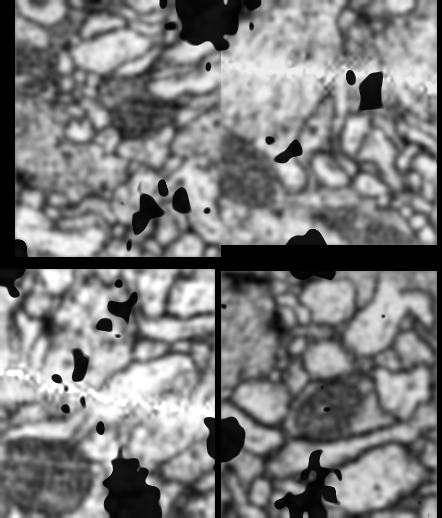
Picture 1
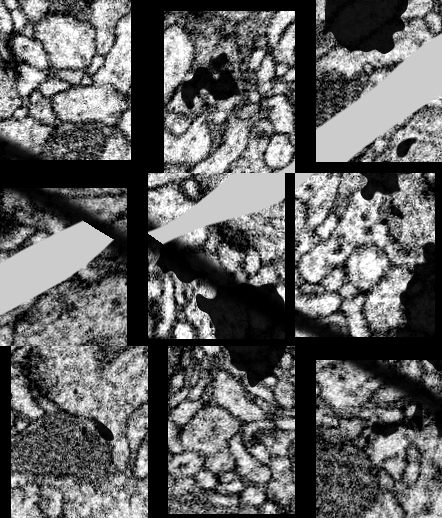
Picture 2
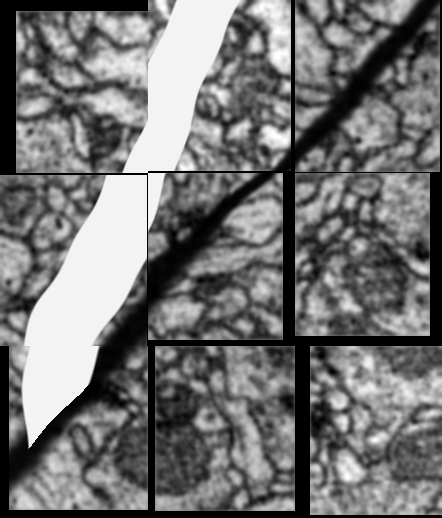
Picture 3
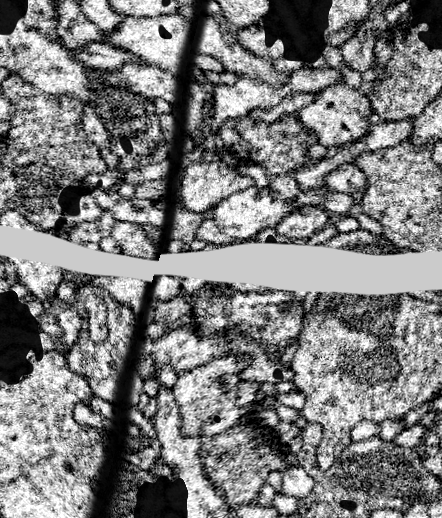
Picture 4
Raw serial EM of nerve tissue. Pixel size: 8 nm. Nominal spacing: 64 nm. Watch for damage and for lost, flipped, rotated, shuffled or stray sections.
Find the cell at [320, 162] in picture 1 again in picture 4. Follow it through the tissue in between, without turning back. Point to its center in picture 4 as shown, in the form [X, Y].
[297, 483]

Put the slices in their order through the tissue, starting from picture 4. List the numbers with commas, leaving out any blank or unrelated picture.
4, 3, 2, 1

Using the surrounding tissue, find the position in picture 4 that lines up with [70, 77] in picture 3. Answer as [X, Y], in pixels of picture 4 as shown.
[74, 49]

